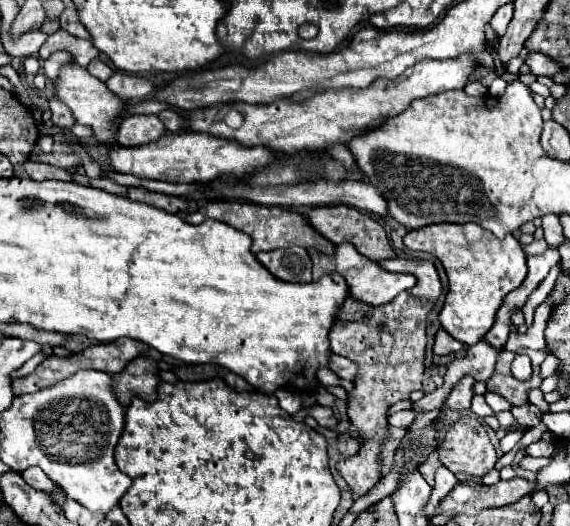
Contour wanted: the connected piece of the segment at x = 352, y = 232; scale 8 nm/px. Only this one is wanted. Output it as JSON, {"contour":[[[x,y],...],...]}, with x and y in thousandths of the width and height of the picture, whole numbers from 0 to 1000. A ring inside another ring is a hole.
{"contour":[[[595,388],[595,392],[560,392],[560,395],[546,395],[539,403],[532,403],[535,418],[577,460],[584,464],[598,464],[598,460],[612,460],[619,464],[637,487],[644,487],[647,494],[675,494],[675,490],[689,490],[693,479],[682,464],[682,452],[672,437],[672,430],[665,422],[658,422],[651,411],[633,407],[626,395]]]}

